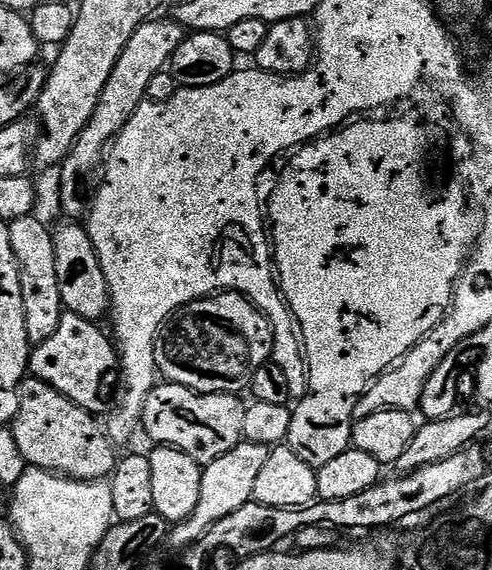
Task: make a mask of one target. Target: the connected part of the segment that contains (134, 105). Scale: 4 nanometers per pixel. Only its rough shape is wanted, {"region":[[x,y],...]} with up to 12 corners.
{"region":[[172,20],[143,23],[61,173],[61,210],[81,220],[107,151],[185,43]]}

